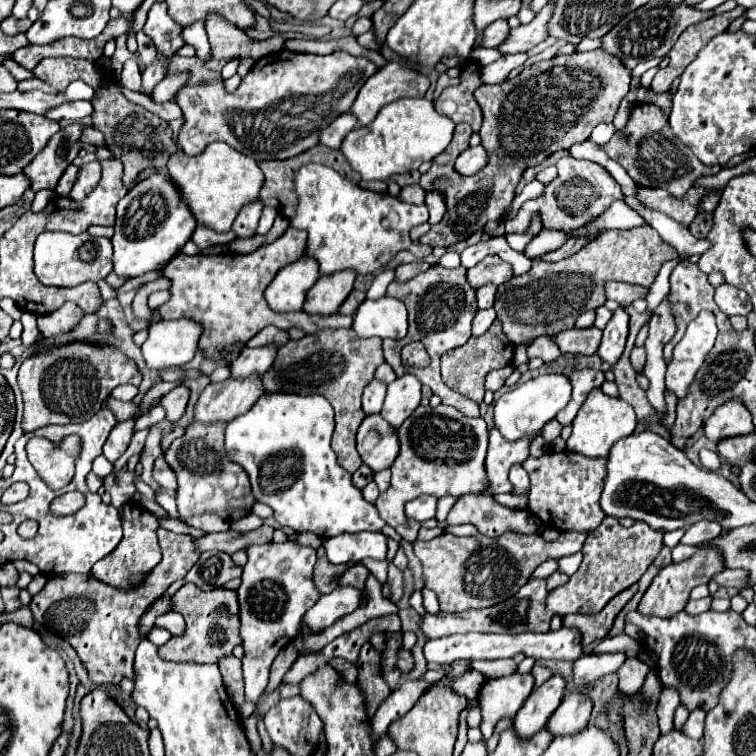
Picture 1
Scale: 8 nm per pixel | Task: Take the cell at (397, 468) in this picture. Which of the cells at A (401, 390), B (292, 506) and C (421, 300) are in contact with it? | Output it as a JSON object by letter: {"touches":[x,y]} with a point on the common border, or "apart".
{"A":{"touches":[408,415]},"B":{"touches":[379,514]},"C":{"touches":[460,411]}}

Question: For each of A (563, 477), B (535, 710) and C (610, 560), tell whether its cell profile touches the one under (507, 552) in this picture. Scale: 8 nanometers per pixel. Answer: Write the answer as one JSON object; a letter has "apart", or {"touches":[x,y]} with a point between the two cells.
{"A":{"touches":[574,530]},"B":"apart","C":{"touches":[584,541]}}

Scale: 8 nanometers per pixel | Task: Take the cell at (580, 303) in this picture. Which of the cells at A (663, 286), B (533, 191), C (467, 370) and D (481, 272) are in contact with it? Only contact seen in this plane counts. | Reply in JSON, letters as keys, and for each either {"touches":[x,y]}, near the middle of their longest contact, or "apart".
{"A":{"touches":[660,269]},"B":"apart","C":{"touches":[504,333]},"D":{"touches":[506,281]}}

